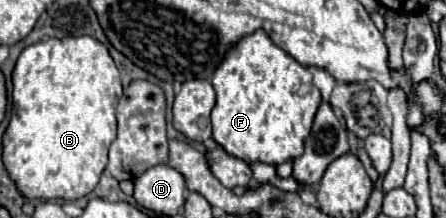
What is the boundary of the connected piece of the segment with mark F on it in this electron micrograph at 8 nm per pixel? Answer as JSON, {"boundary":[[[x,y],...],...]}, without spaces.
{"boundary":[[[263,29],[251,35],[243,35],[243,39],[227,49],[223,63],[219,63],[211,77],[211,83],[217,93],[217,103],[211,111],[213,139],[229,155],[249,163],[263,161],[269,165],[279,165],[303,153],[303,141],[311,131],[313,117],[321,103],[321,93],[313,85],[313,75],[309,73],[309,69],[295,61],[291,55],[287,55],[281,47],[277,47]]]}

